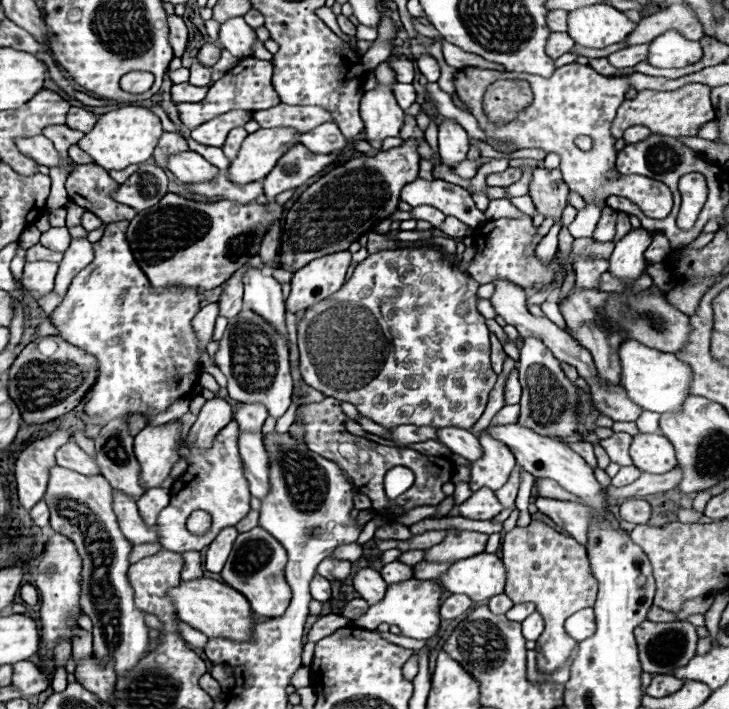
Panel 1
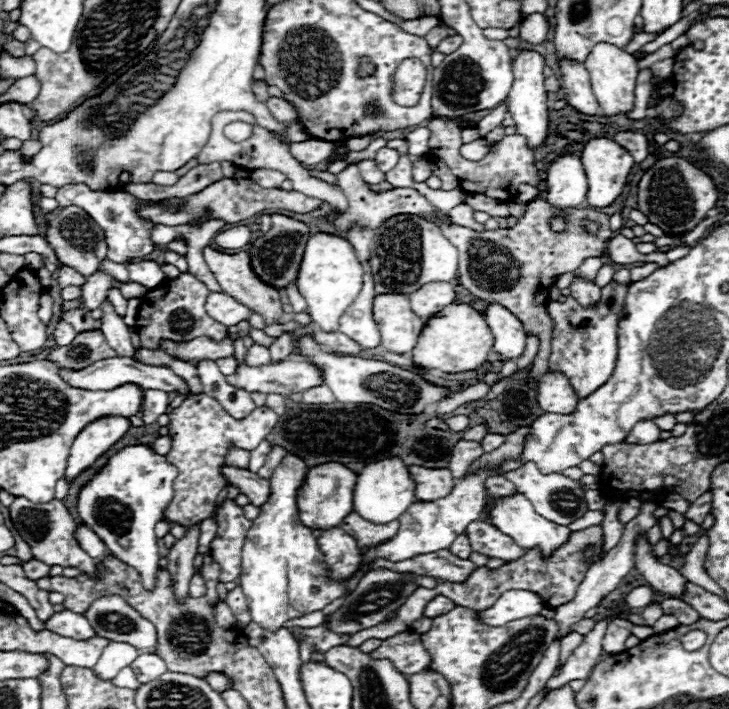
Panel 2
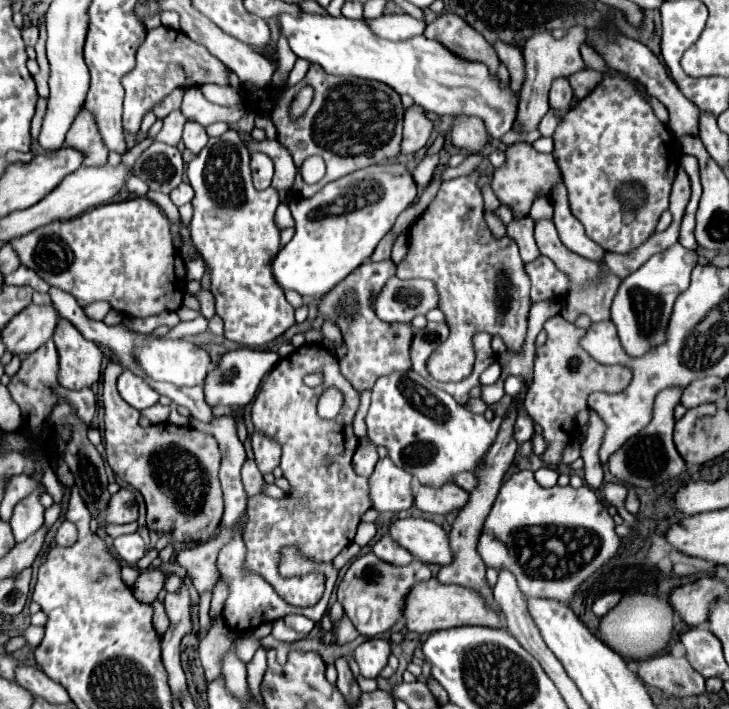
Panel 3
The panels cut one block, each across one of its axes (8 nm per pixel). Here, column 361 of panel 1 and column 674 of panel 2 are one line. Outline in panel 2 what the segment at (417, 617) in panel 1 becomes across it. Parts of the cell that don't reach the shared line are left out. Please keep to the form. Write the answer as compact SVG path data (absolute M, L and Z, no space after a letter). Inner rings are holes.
M664 614L664 616L660 616L660 618L658 618L658 622L656 622L652 628L654 628L654 632L656 632L656 634L660 634L660 632L666 632L666 630L676 628L678 624L680 624L680 622L678 622L674 616Z

